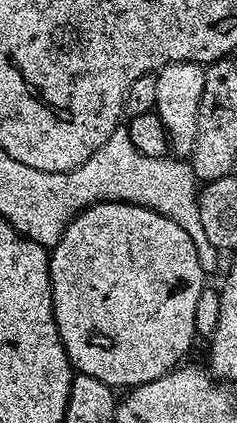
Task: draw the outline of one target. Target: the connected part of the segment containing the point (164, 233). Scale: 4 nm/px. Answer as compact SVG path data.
M106 200L103 204L89 206L69 222L65 234L61 234L61 238L55 243L54 248L50 249L49 259L51 261L51 297L53 298L55 325L61 342L65 346L65 354L69 358L72 369L78 375L97 378L101 382L110 384L116 390L130 390L139 384L153 382L164 376L166 372L172 371L184 359L182 356L190 350L191 343L196 343L193 317L197 310L197 298L201 298L205 287L205 281L203 281L205 273L201 266L201 258L197 258L197 246L193 246L193 238L189 238L189 234L185 234L185 230L181 230L181 226L177 226L177 222L173 222L145 206L123 204L119 200Z

